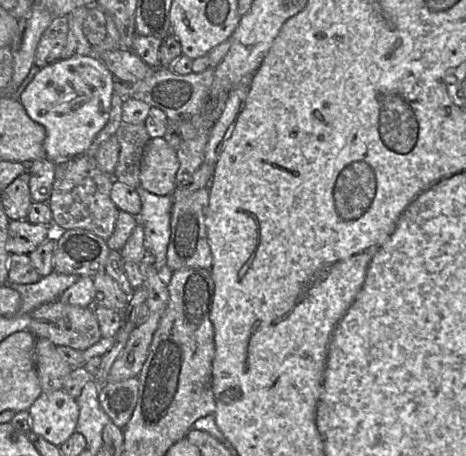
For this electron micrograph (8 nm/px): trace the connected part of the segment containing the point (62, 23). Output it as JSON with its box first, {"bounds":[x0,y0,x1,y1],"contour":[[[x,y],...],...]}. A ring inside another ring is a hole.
{"bounds":[35,16,69,68],"contour":[[[67,16],[54,17],[45,30],[35,54],[35,65],[42,68],[60,59],[67,43],[69,22]]]}

